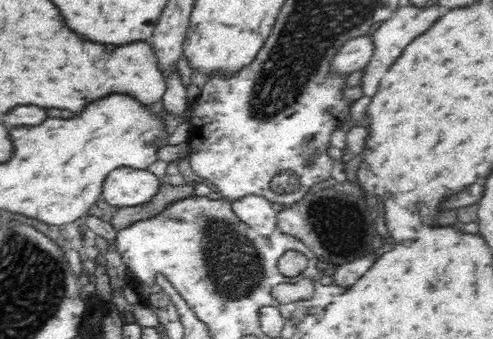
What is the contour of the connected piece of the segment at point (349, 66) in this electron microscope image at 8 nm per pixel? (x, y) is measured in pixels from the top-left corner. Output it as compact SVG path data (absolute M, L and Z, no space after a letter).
M372 35L353 38L342 46L338 56L332 62L332 69L348 74L366 69L374 56L374 50L376 50L376 41Z

